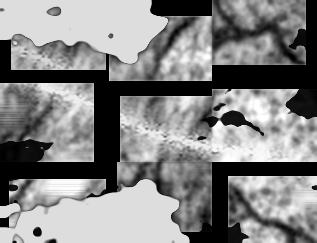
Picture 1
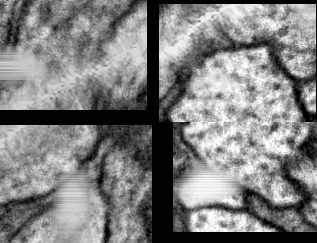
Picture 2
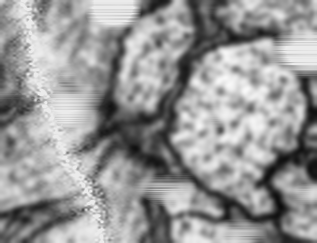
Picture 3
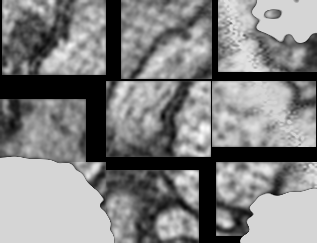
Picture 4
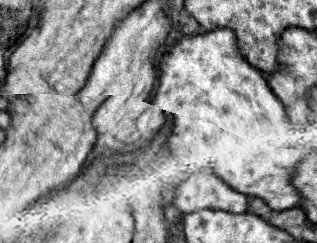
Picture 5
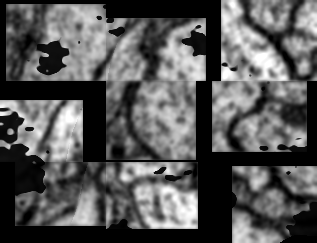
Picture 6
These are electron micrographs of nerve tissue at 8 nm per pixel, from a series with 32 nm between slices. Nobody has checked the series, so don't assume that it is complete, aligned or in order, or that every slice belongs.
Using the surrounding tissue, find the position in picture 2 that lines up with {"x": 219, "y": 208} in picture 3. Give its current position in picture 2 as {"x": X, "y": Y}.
{"x": 235, "y": 199}

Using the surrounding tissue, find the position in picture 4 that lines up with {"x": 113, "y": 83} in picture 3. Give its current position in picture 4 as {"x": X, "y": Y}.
{"x": 110, "y": 98}

